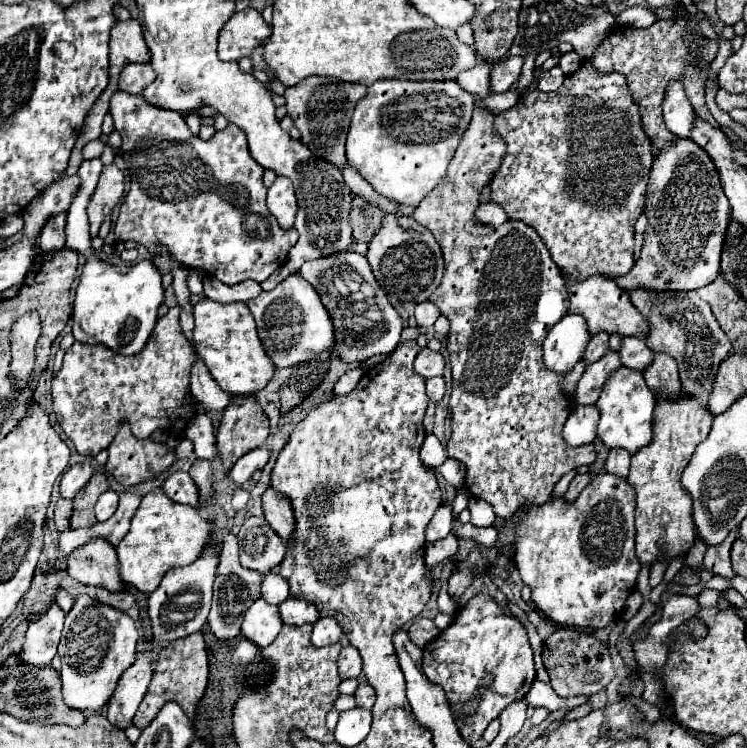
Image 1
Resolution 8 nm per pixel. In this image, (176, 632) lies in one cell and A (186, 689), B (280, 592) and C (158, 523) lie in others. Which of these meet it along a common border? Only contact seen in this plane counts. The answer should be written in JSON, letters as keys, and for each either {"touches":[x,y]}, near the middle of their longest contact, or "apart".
{"A":{"touches":[181,637]},"B":"apart","C":{"touches":[177,567]}}

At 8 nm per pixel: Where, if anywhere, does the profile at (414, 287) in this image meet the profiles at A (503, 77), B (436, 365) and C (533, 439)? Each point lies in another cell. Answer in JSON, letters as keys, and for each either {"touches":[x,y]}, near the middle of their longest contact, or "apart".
{"A":"apart","B":"apart","C":{"touches":[440,251]}}

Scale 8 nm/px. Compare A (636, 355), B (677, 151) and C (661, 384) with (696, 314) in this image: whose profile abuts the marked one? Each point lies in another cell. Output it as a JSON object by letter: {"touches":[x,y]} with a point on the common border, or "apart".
{"A":{"touches":[648,346]},"B":{"touches":[661,291]},"C":{"touches":[677,367]}}

